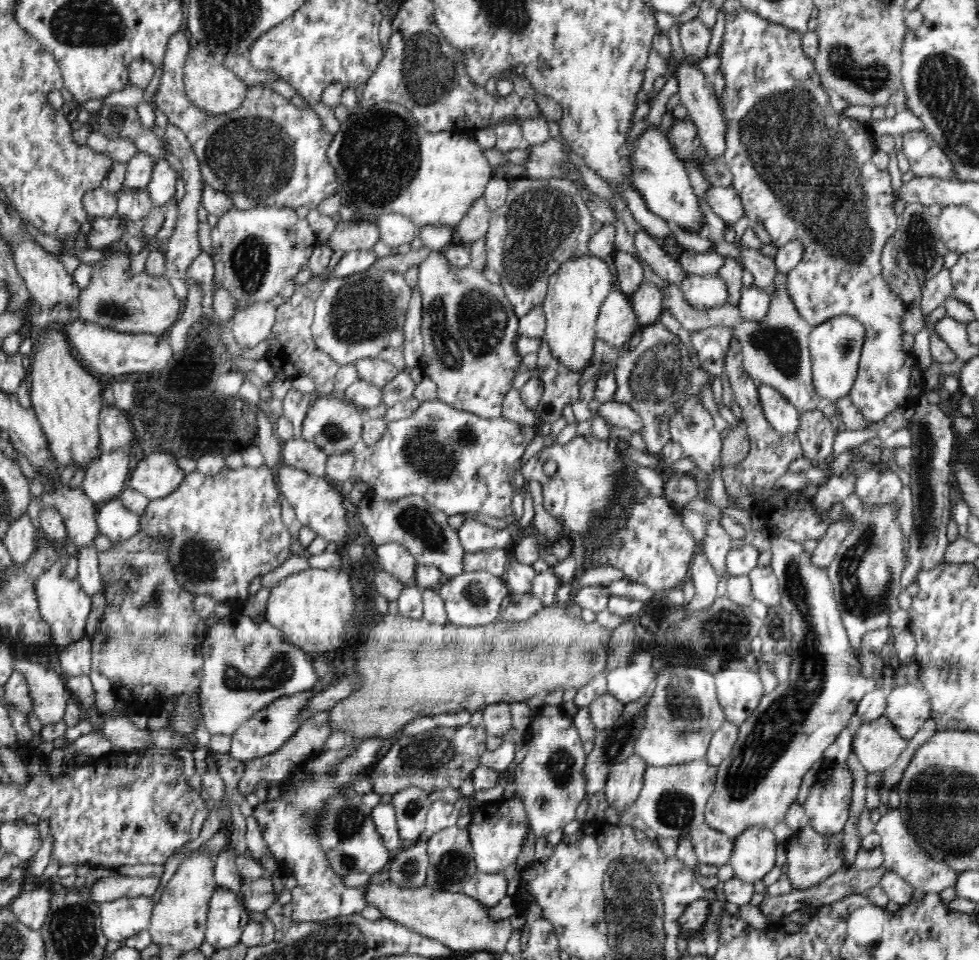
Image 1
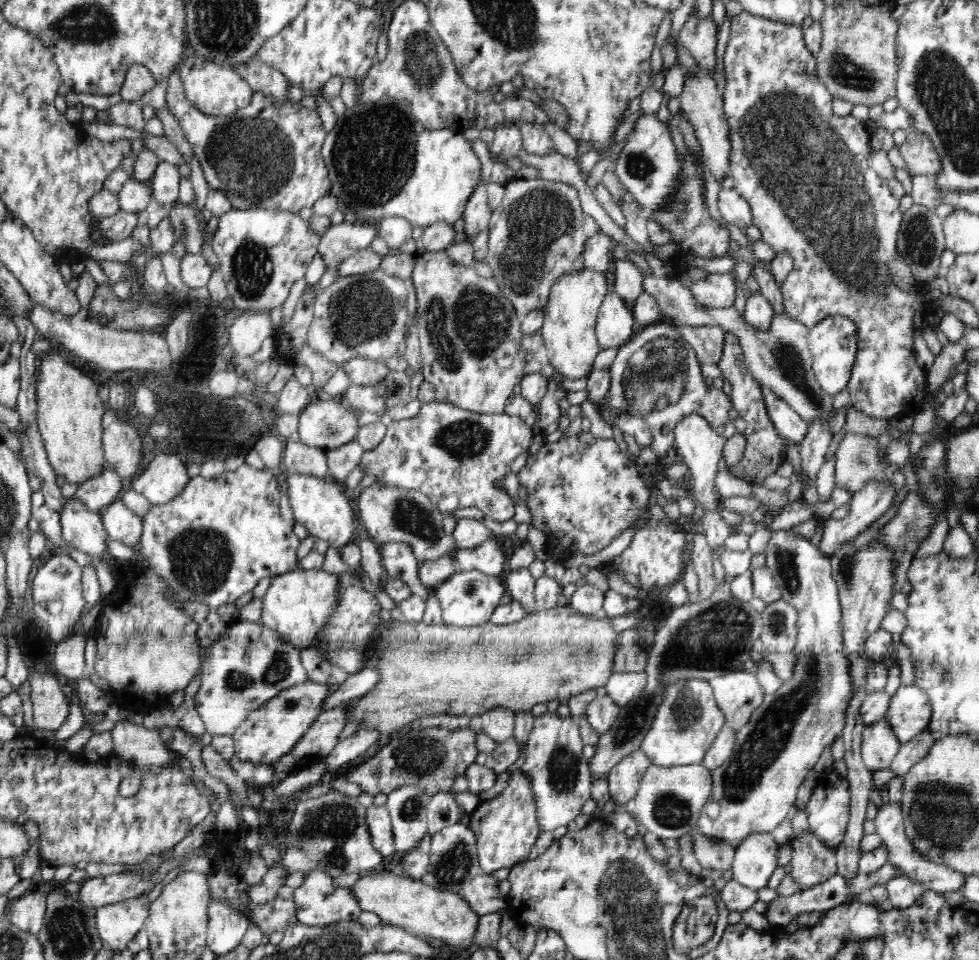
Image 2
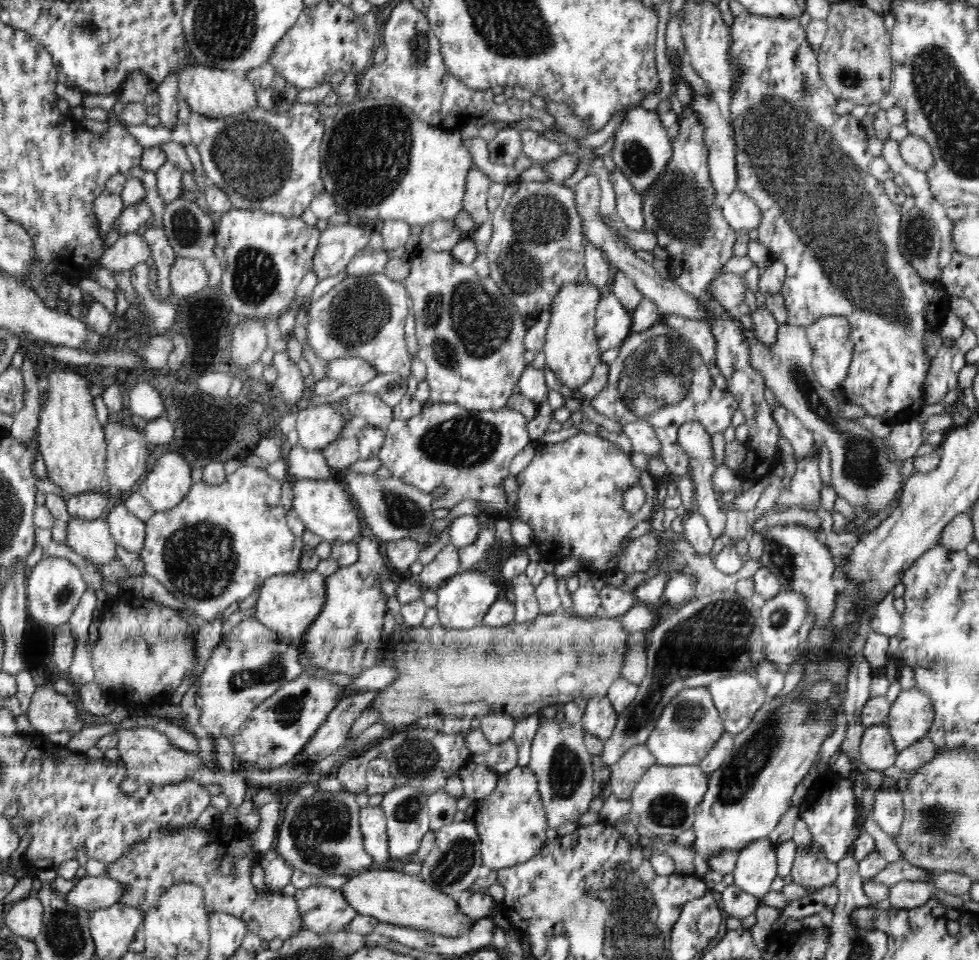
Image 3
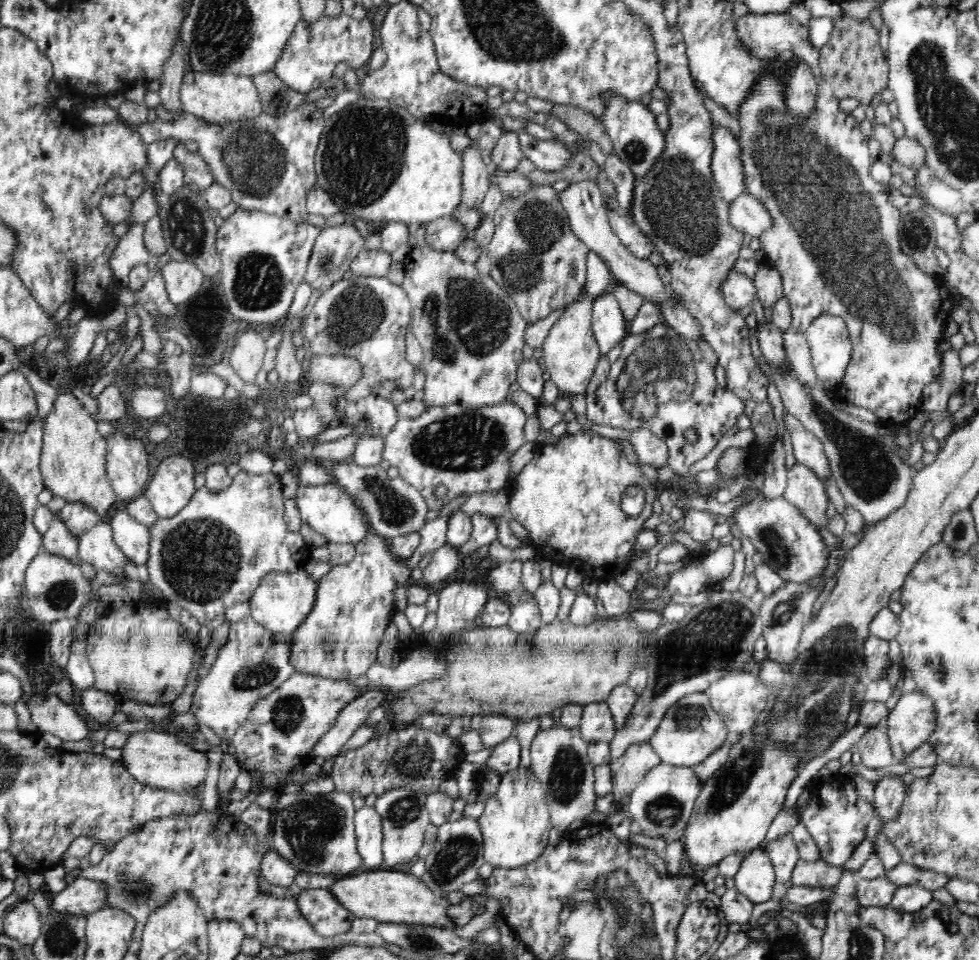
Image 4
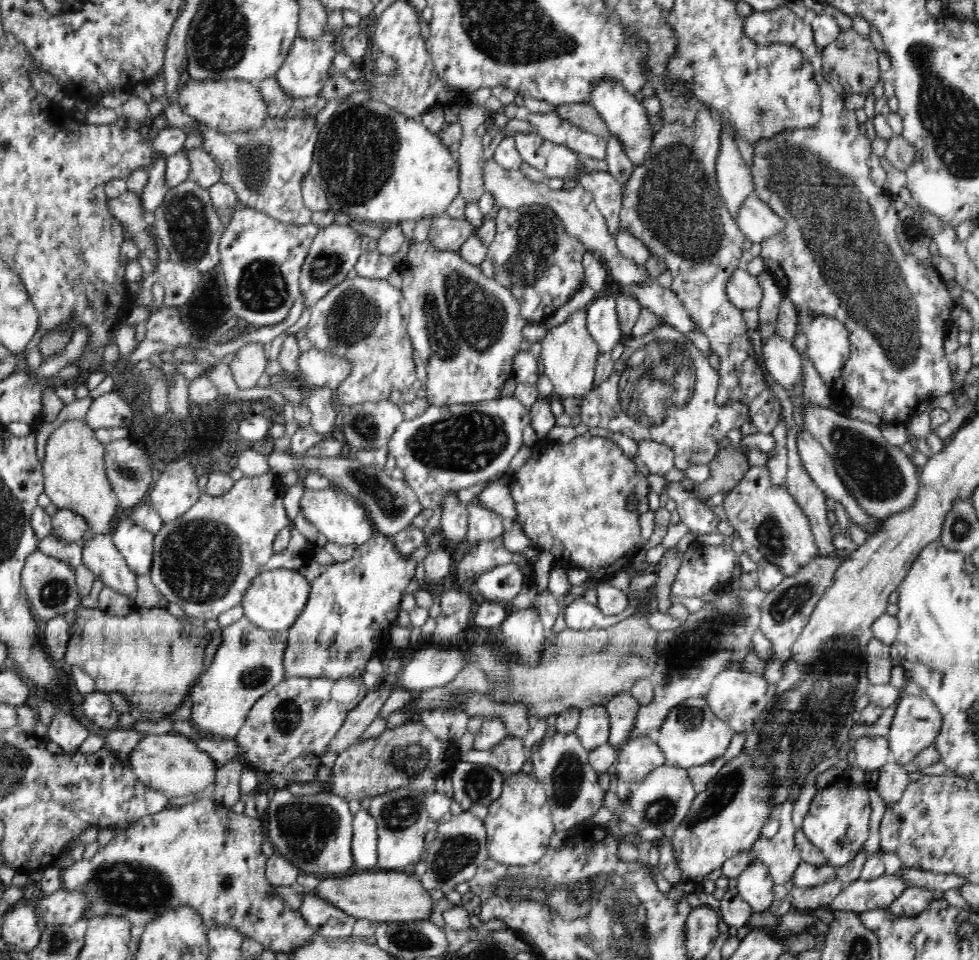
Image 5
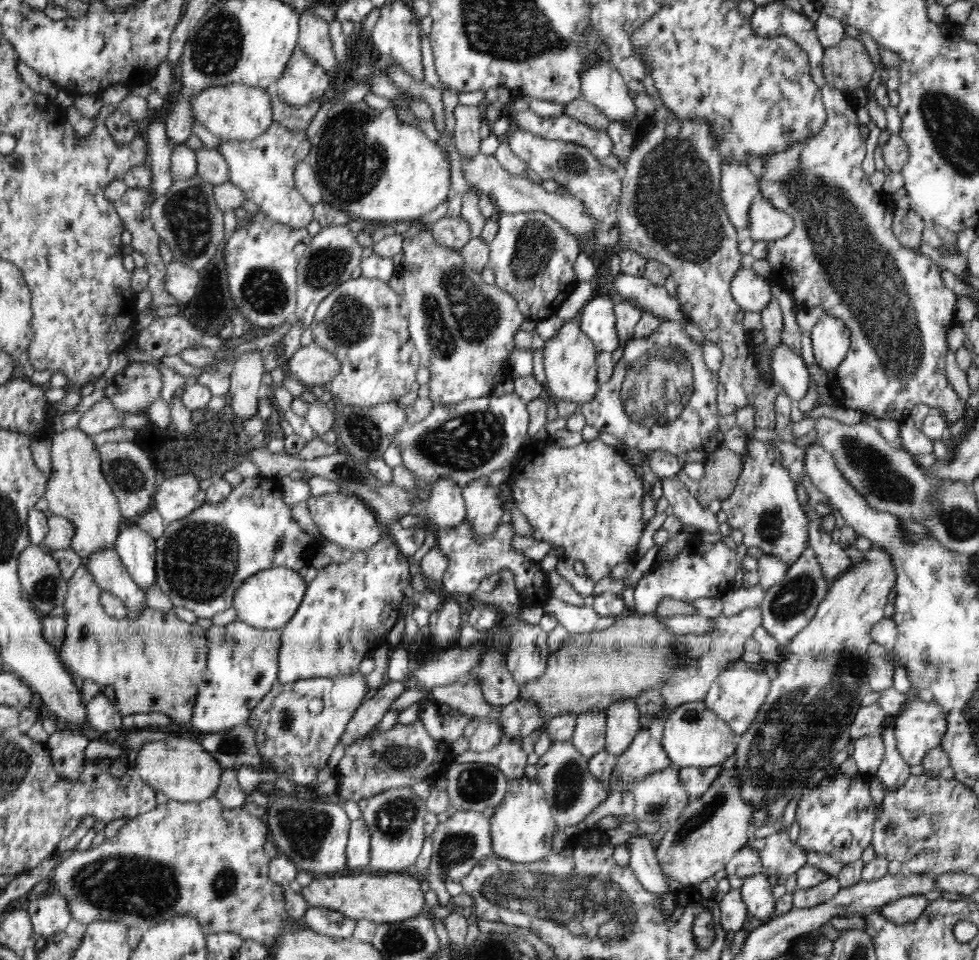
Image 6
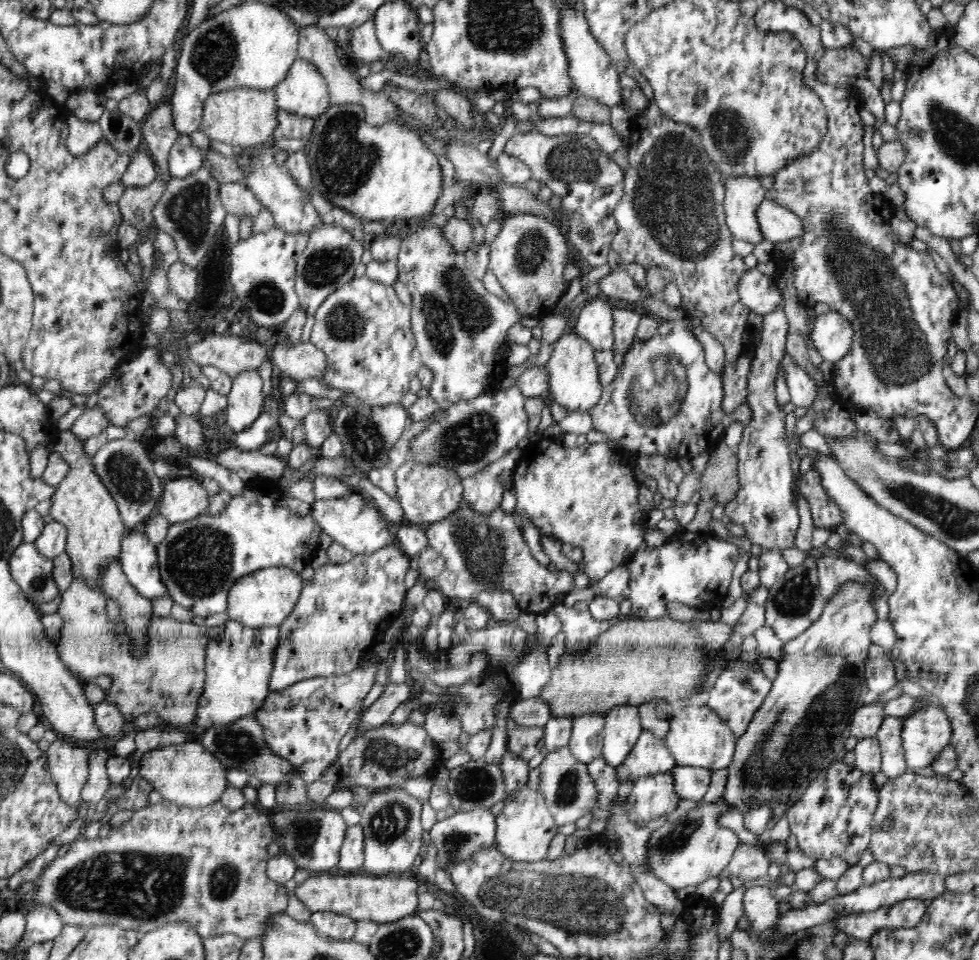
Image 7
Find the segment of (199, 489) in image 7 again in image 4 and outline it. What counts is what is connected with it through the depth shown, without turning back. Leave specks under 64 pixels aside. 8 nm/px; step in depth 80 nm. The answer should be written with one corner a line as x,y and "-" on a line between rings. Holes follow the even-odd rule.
182,456
164,459
142,494
159,518
176,516
194,496
194,466

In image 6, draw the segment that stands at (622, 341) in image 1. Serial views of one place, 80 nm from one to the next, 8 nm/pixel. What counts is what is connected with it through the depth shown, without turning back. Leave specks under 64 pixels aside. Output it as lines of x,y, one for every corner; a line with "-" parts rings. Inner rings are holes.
596,295
587,302
579,315
582,333
592,340
599,353
613,353
620,345
614,308
612,299

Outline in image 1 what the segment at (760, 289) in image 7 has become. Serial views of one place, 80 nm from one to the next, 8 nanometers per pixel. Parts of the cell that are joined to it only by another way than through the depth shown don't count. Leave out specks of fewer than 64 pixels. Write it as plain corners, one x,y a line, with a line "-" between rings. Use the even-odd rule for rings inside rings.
686,273
684,280
678,285
684,295
684,301
691,308
710,310
727,305
726,285
718,274
700,276

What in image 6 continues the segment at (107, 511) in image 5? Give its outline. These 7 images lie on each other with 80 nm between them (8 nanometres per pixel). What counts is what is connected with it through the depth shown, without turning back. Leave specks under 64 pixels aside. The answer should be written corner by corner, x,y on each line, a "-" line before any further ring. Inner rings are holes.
81,428
56,429
52,442
52,462
51,478
48,474
48,484
46,484
46,500
49,502
50,512
54,516
67,518
74,526
74,538
71,540
71,549
81,556
82,562
88,563
88,558
98,552
98,550
115,549
116,538
120,534
121,512
118,499
114,496
111,486
101,471
101,450
96,450
92,438

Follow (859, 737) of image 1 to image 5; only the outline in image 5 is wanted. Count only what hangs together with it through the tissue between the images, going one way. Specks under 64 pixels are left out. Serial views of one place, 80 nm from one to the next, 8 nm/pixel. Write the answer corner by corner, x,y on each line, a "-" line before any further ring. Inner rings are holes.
862,736
852,748
856,752
856,762
862,770
874,772
884,766
892,755
889,741
884,736

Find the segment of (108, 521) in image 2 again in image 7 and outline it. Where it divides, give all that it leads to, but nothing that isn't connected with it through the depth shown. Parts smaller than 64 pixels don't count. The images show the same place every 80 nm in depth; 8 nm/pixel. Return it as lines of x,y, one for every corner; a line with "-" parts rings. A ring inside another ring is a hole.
142,530
130,531
122,538
119,561
129,584
142,597
151,601
170,597
160,576
157,548

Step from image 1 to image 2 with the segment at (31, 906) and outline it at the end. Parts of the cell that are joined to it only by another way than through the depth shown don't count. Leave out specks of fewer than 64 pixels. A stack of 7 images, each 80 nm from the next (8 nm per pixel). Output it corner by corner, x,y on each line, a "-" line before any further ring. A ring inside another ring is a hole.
33,890
15,899
7,910
10,923
24,932
36,935
43,926
46,897
43,893

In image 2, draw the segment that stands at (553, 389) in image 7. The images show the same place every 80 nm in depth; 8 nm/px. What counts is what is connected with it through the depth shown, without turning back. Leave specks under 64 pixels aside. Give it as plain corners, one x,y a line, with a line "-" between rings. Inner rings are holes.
585,266
578,272
562,274
550,288
544,309
545,320
541,328
541,336
545,343
541,356
568,380
580,380
593,372
594,361
601,351
595,334
597,316
607,294
606,275

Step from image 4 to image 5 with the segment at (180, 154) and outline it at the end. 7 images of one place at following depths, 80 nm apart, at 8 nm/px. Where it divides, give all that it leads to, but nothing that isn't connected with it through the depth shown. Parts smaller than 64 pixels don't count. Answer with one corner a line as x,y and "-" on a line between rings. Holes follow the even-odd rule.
202,148
192,149
191,151
184,149
184,151
186,151
186,157
190,159
188,179
207,189
221,181
220,172
222,172
222,167
214,159
214,156

